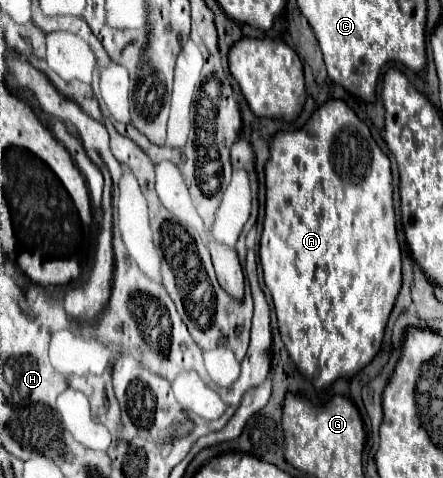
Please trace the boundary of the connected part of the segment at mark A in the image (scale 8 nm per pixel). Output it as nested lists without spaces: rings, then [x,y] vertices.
[[[326,101],[324,105],[316,107],[308,123],[298,131],[278,131],[270,141],[270,157],[266,161],[266,217],[264,217],[264,231],[260,239],[260,263],[264,271],[266,287],[272,295],[278,327],[282,341],[288,349],[290,359],[296,363],[300,373],[314,381],[314,387],[320,391],[332,385],[340,377],[352,377],[360,369],[364,369],[374,355],[380,351],[384,329],[394,307],[396,295],[402,283],[402,265],[400,265],[400,247],[396,239],[396,219],[392,209],[392,169],[388,157],[376,145],[370,135],[370,129],[356,117],[356,113],[344,101]]]

